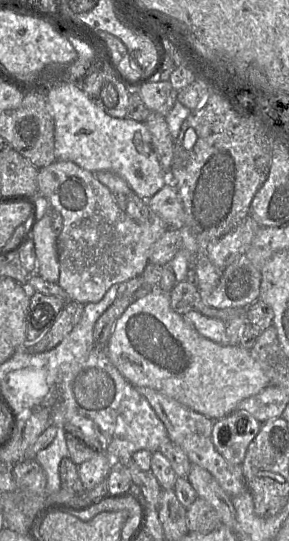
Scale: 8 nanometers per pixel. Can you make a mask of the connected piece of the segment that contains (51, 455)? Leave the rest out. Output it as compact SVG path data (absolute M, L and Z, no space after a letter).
M63 426L57 427L57 434L54 440L35 456L35 460L41 465L47 477L47 494L54 494L60 491L61 480L59 466L62 459L69 457L65 437L66 431Z

